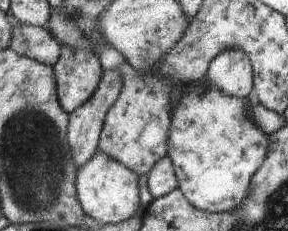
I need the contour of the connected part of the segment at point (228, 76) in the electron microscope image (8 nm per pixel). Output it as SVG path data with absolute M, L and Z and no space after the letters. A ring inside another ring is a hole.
M241 49L220 52L209 65L207 77L218 89L232 97L251 97L253 70L250 58Z

